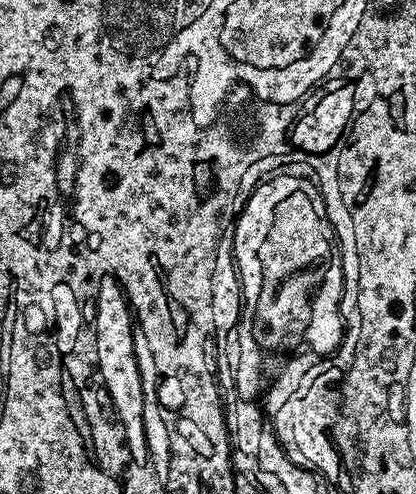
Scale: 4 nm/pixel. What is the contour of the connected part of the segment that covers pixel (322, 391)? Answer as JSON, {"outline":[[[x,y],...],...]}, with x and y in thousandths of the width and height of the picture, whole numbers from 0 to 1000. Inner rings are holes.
{"outline":[[[810,672],[810,690],[803,690],[800,700],[815,700],[815,704],[800,704],[800,700],[791,700],[791,709],[752,709],[752,700],[738,704],[738,713],[733,713],[738,717],[738,741],[719,765],[719,781],[709,789],[695,789],[695,798],[704,798],[700,806],[688,804],[668,816],[678,838],[671,846],[673,858],[680,862],[700,860],[702,879],[716,883],[721,899],[733,903],[738,911],[738,923],[748,935],[743,939],[752,941],[774,962],[781,957],[791,968],[822,962],[825,935],[791,877],[793,866],[815,846],[810,818],[815,771],[805,761],[796,761],[796,769],[786,773],[786,757],[805,753],[805,749],[796,749],[796,737],[805,733],[810,713],[820,713],[820,704],[834,700],[829,684],[834,684],[829,676]],[[776,765],[781,765],[781,773],[776,773]]]}

